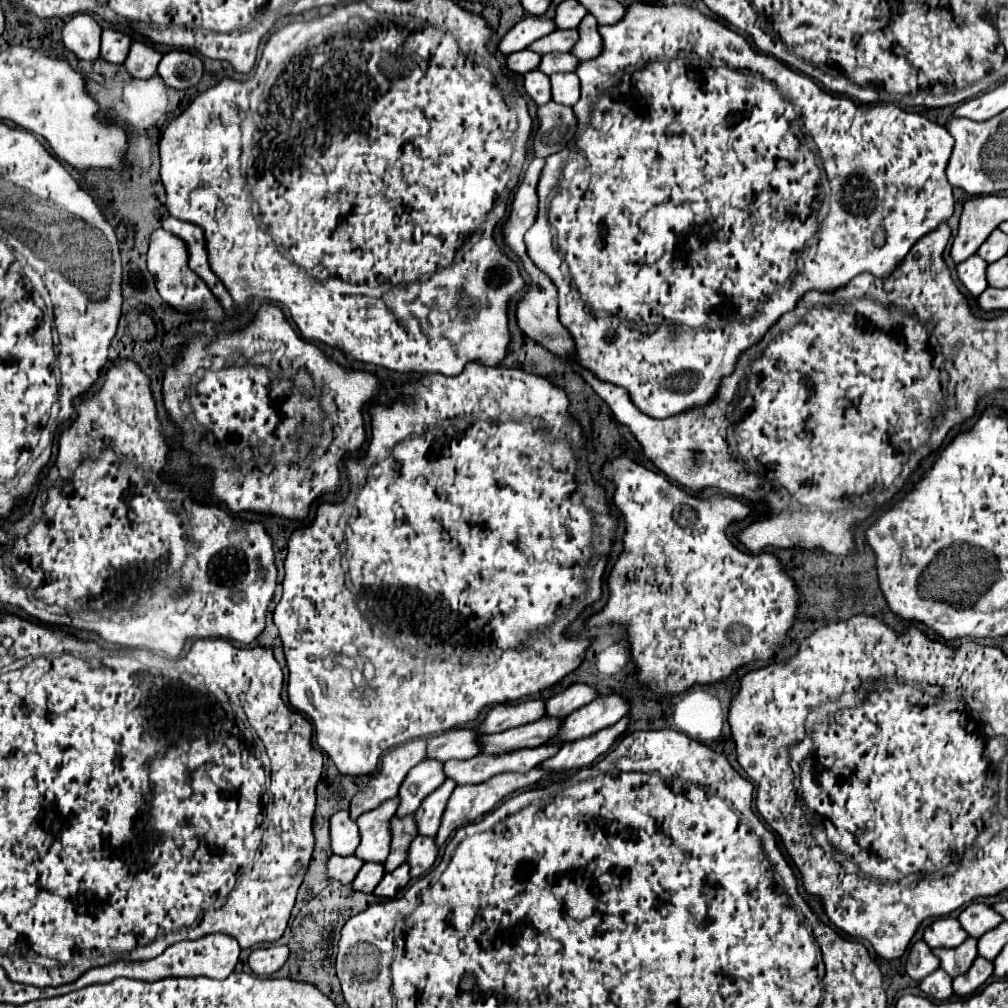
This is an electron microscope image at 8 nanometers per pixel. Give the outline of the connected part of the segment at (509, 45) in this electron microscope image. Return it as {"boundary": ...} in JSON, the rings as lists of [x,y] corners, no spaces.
{"boundary":[[[525,16],[521,22],[517,22],[501,40],[499,40],[499,52],[511,54],[523,50],[527,44],[551,34],[555,30],[555,24],[545,18],[537,16]]]}

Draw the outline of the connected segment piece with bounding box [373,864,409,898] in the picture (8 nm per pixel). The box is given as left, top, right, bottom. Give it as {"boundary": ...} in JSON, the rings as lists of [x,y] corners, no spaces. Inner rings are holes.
{"boundary":[[[401,864],[399,868],[395,868],[391,874],[385,874],[383,880],[375,886],[373,894],[377,898],[395,898],[399,890],[403,890],[409,882],[409,874],[407,874],[407,864]]]}

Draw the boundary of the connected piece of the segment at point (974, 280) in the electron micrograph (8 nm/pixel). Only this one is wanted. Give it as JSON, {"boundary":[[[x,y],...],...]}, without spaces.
{"boundary":[[[971,256],[965,262],[957,264],[957,278],[961,280],[961,284],[967,288],[969,294],[979,296],[985,288],[987,288],[987,280],[985,280],[985,268],[987,262],[983,262],[979,256]]]}

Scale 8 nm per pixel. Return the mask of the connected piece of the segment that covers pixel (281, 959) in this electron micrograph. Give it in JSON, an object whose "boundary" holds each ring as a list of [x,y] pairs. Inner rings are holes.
{"boundary":[[[287,946],[259,948],[259,950],[251,952],[249,968],[257,976],[271,976],[273,972],[277,972],[285,964],[287,956],[289,956],[289,948]]]}

